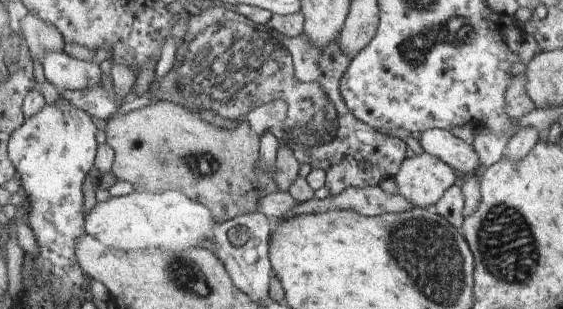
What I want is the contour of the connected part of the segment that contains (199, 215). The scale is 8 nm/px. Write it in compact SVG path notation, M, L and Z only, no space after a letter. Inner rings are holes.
M134 190L130 194L119 197L110 197L105 202L97 202L86 216L86 231L101 243L117 250L144 250L147 248L169 249L169 251L187 251L195 249L199 243L213 237L213 224L217 221L209 211L209 207L189 199L181 192L166 191L162 193Z

